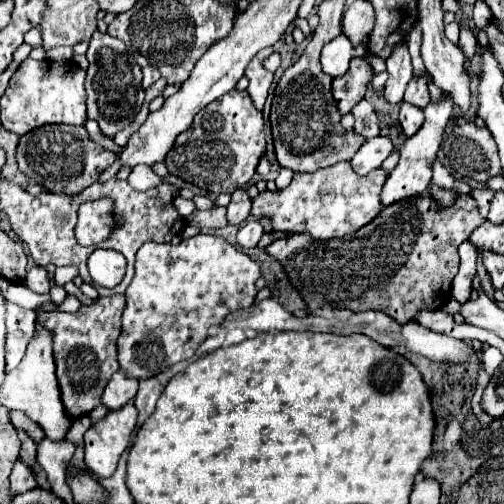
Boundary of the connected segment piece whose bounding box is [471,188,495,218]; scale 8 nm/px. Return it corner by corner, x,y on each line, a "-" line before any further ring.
490,188
472,189
471,196
477,200
479,213
486,218
490,209
490,200
494,197
494,191

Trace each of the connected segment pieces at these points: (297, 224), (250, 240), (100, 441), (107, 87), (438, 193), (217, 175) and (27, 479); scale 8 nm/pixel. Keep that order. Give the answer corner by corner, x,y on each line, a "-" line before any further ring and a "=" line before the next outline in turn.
341,161
315,173
293,175
291,185
279,193
265,191
257,195
257,199
253,199
251,215
269,217
273,231
309,233
315,239
343,237
347,233
355,233
377,217
377,213
381,211
379,197
385,179
387,173
383,169
375,169
371,171
371,175
359,177
351,169
349,161
=
247,221
239,229
239,233
237,233
237,243
241,247
257,247
257,243
259,243
259,239
261,239
263,233
265,231
263,231
263,227
261,227
259,221
=
133,403
117,411
109,411
85,433
85,455
87,469
97,479
111,477
117,469
121,453
129,447
129,435
137,425
137,409
=
99,31
93,33
87,59
91,63
85,79
87,117
95,119
107,137
113,137
117,131
127,127
141,109
143,103
141,67
133,63
133,57
129,55
129,49
125,49
125,43
121,43
121,39
115,39
=
429,185
429,195
433,195
433,199
435,199
435,203
437,203
437,207
449,207
449,205
453,205
455,203
455,199
457,199
457,191
453,191
453,189
445,189
445,187
439,187
439,185
=
233,89
197,113
193,127
177,137
173,151
169,151
165,159
165,165
171,175
193,183
207,193
219,195
245,187
255,175
255,167
263,153
263,115
255,109
247,91
=
17,461
15,467
13,467
13,473
11,473
11,487
9,487
9,495
19,495
19,493
25,493
25,491
31,491
37,487
37,481
33,479
33,473
31,469
23,463
23,461

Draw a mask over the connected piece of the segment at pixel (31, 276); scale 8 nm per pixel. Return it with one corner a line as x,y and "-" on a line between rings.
33,267
25,277
25,285
35,293
49,293
49,289
51,289
47,271
43,267

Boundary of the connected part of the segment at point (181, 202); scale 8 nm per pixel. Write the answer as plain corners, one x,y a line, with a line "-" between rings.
179,195
175,197
173,204
176,207
178,213
185,218
196,211
195,204
192,200
183,199

